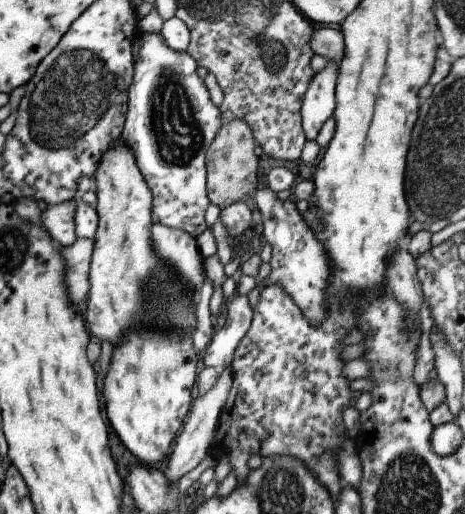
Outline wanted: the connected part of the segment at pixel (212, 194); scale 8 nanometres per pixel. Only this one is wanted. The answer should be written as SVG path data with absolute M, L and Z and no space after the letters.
M235 118L223 123L206 154L206 189L210 202L222 211L230 204L244 201L248 196L253 197L258 182L259 154L251 127L246 120Z

